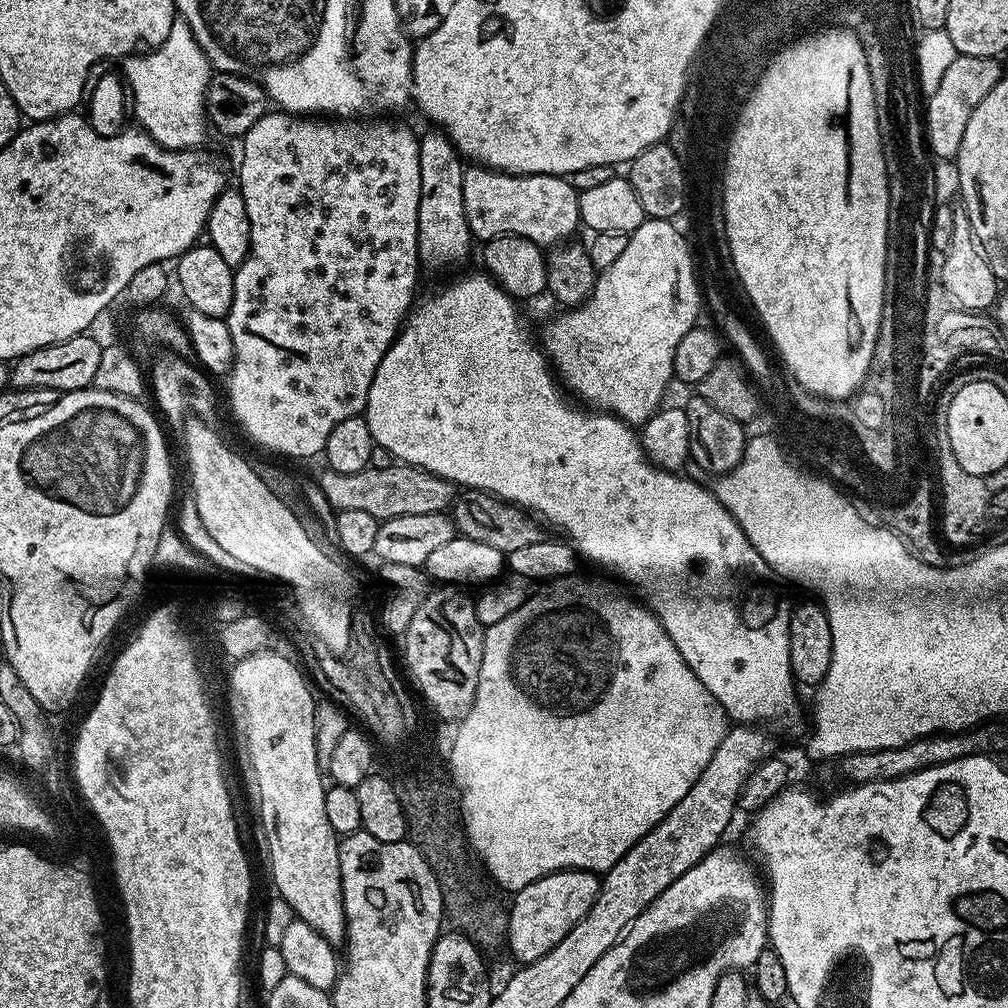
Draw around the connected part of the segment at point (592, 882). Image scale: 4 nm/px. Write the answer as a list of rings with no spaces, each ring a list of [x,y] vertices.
[[[565,870],[552,872],[549,876],[538,878],[520,889],[511,897],[512,908],[507,909],[508,935],[506,948],[520,959],[521,965],[533,964],[538,958],[550,954],[582,918],[594,906],[600,893],[601,877],[595,872]]]

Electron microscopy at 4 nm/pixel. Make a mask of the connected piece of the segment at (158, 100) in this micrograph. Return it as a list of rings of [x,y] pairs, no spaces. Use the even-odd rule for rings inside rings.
[[[173,19],[166,42],[139,54],[129,54],[123,57],[122,64],[122,76],[130,93],[130,112],[132,116],[136,115],[135,123],[154,138],[154,142],[171,152],[199,149],[206,129],[204,103],[214,69],[187,22]]]

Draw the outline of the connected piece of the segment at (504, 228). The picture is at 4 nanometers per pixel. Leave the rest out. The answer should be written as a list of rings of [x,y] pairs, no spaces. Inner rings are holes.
[[[468,166],[462,178],[462,202],[466,202],[466,222],[477,241],[487,242],[499,236],[521,236],[530,238],[541,246],[556,246],[573,239],[580,222],[580,193],[571,182],[562,176],[534,174],[515,176],[509,172],[498,172],[494,168]]]

